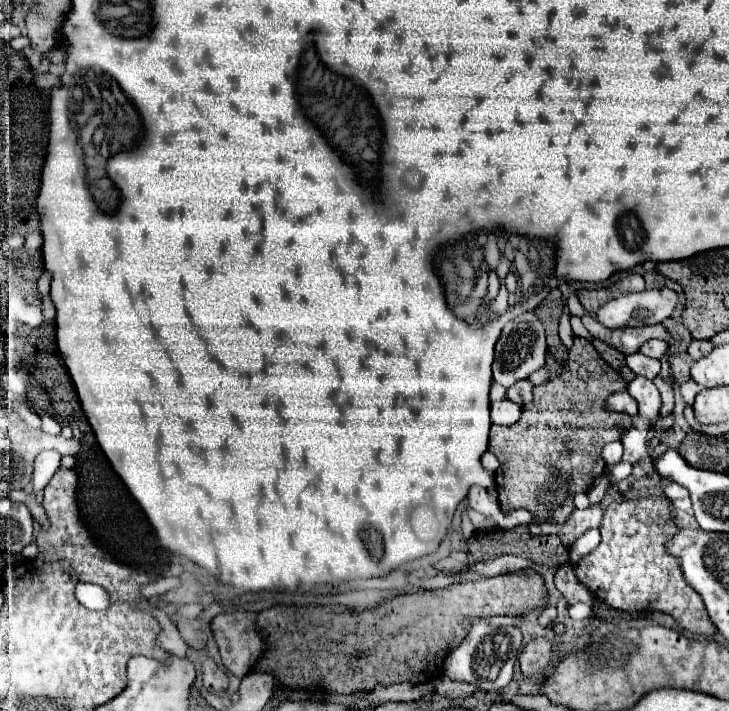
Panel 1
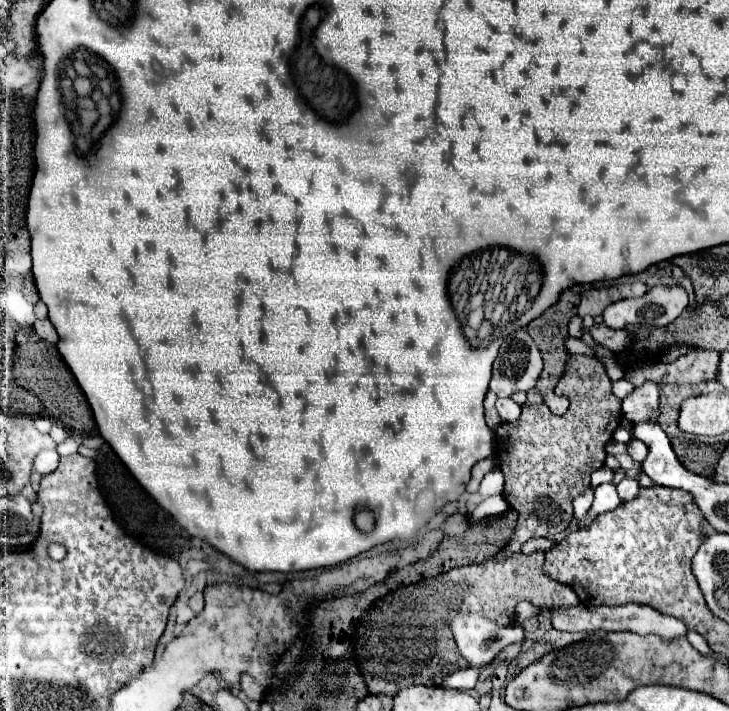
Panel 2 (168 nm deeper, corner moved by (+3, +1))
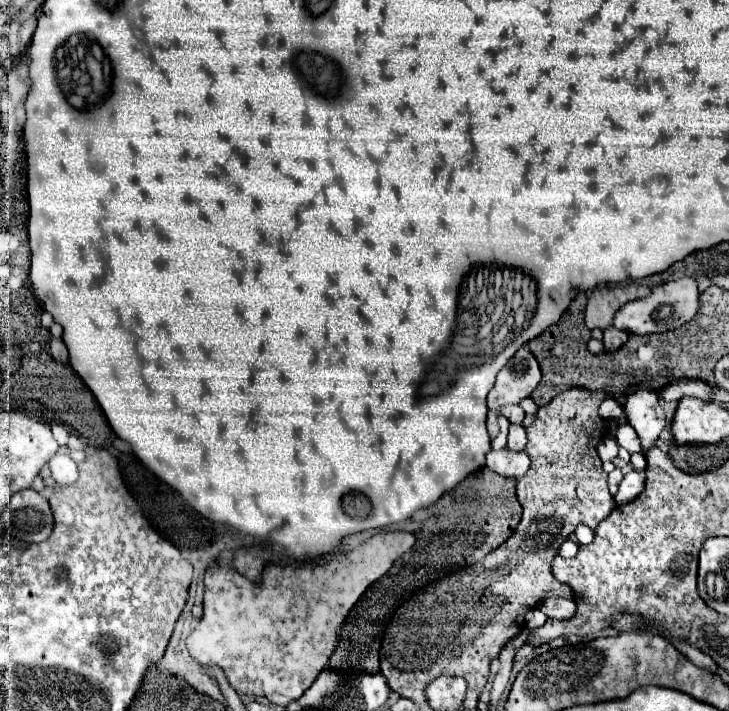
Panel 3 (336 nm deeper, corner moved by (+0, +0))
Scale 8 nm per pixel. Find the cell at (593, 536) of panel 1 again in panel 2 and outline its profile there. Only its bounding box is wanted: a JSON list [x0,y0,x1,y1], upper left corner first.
[579,482,621,528]

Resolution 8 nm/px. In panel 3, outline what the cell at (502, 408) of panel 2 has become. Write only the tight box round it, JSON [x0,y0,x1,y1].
[500,405,524,425]

